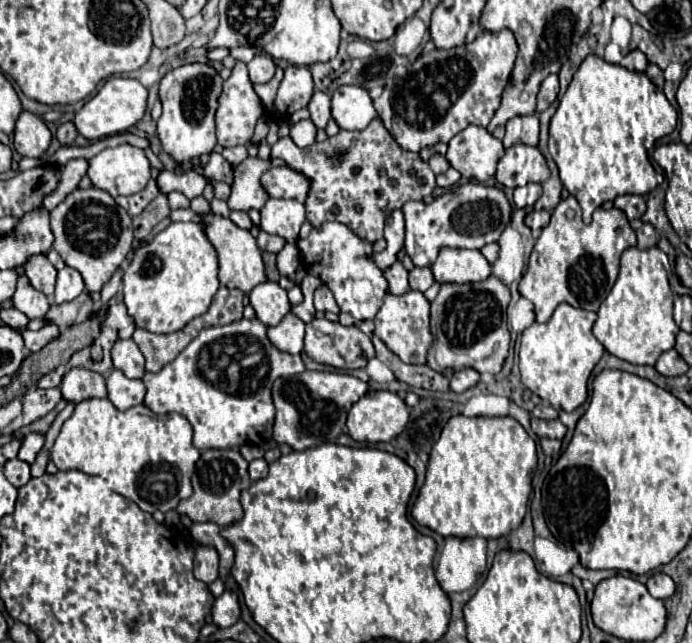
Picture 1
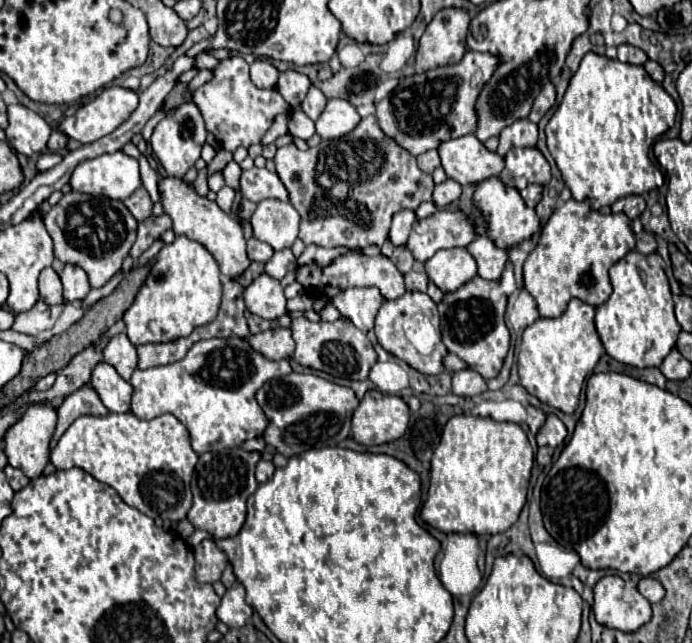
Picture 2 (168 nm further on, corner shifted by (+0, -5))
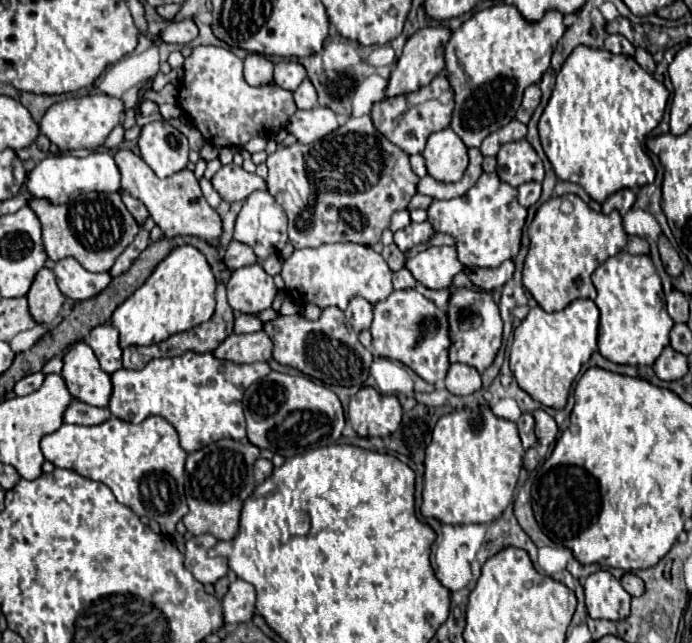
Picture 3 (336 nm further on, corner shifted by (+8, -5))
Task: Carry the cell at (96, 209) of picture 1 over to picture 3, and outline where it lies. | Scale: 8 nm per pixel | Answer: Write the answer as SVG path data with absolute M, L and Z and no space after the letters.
M90 192L64 206L52 206L48 200L30 200L28 206L42 222L48 256L54 262L62 260L64 256L74 256L82 264L82 268L90 272L108 272L116 262L116 256L126 250L126 246L140 230L140 226L124 206L120 192Z

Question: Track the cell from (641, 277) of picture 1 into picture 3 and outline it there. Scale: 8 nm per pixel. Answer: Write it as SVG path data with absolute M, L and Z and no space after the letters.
M622 250L594 270L592 284L598 290L594 302L600 308L598 352L616 364L652 366L664 346L668 346L668 334L674 322L666 312L660 276L650 256L632 256Z

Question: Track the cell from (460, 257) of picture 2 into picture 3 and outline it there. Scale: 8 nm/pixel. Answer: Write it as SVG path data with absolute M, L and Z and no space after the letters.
M454 246L428 248L406 262L412 276L426 288L448 288L452 278L462 272L460 262L456 262Z

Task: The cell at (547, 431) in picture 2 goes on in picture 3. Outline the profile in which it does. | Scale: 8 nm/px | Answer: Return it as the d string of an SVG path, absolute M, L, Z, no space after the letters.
M540 408L534 412L534 420L536 420L536 438L538 438L540 446L544 446L544 448L550 446L558 436L558 426L556 426L554 418Z

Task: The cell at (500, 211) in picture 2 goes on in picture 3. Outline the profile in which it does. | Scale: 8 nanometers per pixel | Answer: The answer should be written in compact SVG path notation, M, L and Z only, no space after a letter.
M484 172L464 196L450 200L432 200L426 212L434 232L450 234L456 240L458 260L464 268L496 268L504 260L516 258L520 250L527 209L518 204L516 188L502 182L496 172Z

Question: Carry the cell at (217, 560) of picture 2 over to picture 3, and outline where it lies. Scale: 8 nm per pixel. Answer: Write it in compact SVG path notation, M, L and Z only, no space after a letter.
M212 534L194 536L186 542L186 554L184 554L184 566L192 576L202 584L214 584L216 580L224 578L228 574L228 562L222 556L210 556L210 548L218 540Z

